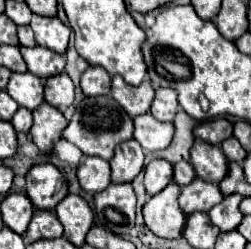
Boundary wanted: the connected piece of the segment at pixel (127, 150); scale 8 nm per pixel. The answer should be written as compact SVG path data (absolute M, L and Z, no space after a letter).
M130 139L116 147L114 157L110 159L112 169L112 183L130 183L144 167L144 151L140 145Z

